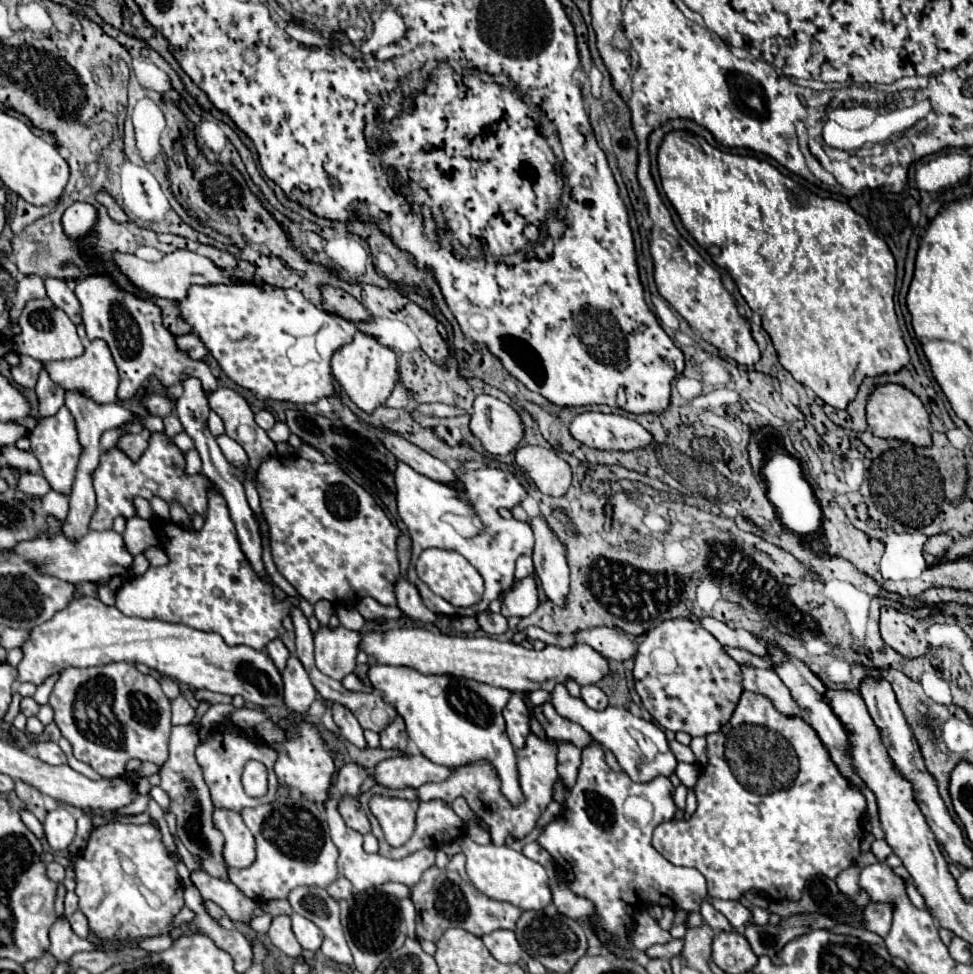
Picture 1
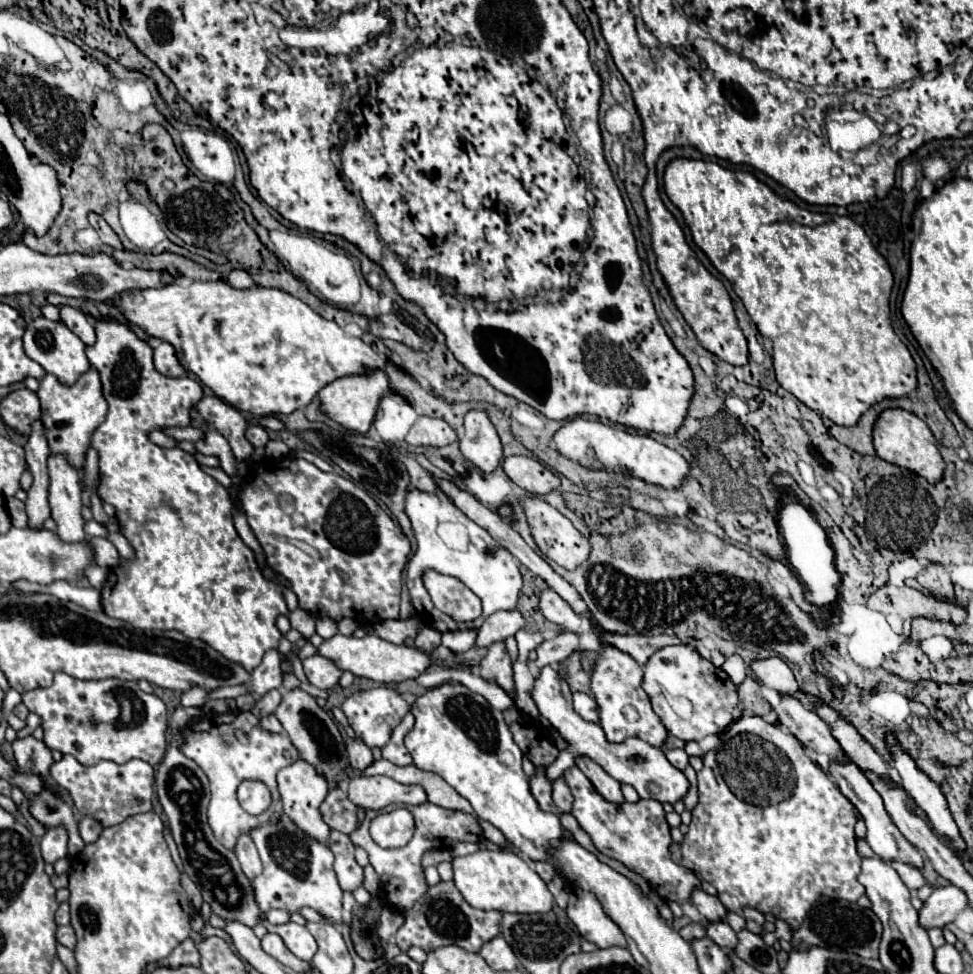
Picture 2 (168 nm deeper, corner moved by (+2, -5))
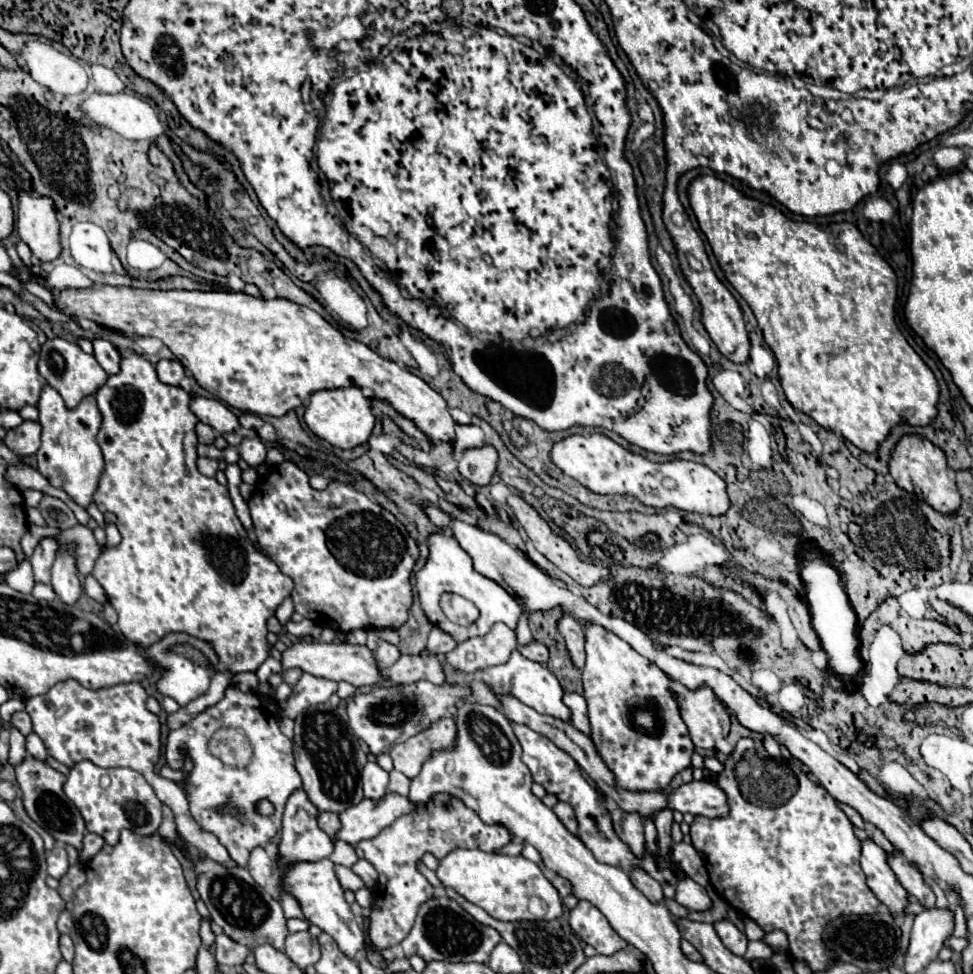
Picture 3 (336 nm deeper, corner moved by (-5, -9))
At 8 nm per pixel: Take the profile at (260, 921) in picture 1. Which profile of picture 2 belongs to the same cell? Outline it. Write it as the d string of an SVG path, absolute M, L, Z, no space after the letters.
M271 909L267 913L267 921L271 925L281 925L281 923L289 923L291 921L291 915L287 911L281 911L281 909Z

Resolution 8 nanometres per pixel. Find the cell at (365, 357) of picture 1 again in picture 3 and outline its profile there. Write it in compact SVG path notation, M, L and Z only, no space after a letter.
M360 387L316 391L310 397L304 419L306 419L306 423L314 435L330 441L334 447L340 447L340 449L352 449L352 447L364 445L368 441L372 429L374 429L372 405Z

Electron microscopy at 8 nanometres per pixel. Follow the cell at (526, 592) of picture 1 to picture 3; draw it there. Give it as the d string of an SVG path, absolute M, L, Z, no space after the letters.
M496 623L488 635L458 643L458 647L448 653L446 659L458 671L475 673L492 665L502 665L516 647L516 633L504 623Z

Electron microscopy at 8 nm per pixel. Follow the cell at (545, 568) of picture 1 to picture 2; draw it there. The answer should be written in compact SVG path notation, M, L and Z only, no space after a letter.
M545 589L541 593L539 607L545 619L549 619L555 625L561 625L563 631L569 631L575 635L581 631L581 619L571 611L571 607L553 589Z

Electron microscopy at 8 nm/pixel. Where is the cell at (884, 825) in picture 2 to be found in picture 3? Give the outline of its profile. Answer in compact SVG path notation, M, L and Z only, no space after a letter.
M894 849L892 853L888 853L888 865L892 867L892 871L896 873L896 877L900 879L900 883L904 885L904 889L910 895L918 897L924 907L934 907L934 903L936 903L934 891L926 883L924 875L916 863L908 861L898 849Z

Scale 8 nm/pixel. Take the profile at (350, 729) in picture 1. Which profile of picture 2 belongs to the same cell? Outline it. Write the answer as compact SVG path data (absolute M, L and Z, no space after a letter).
M355 737L355 739L351 739L351 741L347 743L347 753L349 753L349 763L351 763L351 767L353 767L357 773L365 771L365 769L373 763L371 749L369 749L359 737Z

